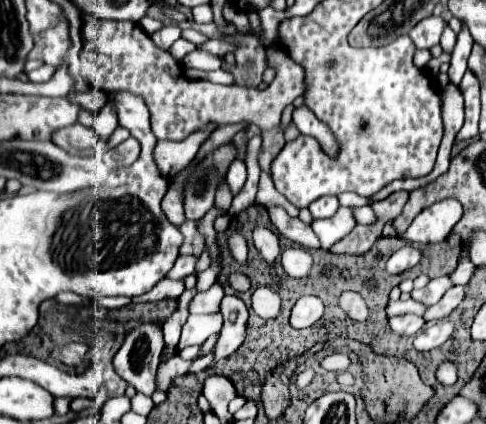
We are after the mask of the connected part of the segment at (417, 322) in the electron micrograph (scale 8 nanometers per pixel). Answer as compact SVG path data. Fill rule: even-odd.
M404 314L390 318L390 328L400 336L416 336L424 328L426 320L416 314Z

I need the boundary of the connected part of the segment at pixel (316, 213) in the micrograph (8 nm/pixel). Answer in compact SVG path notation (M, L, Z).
M322 196L318 200L314 200L308 208L312 212L314 218L328 218L338 210L338 198L336 196Z

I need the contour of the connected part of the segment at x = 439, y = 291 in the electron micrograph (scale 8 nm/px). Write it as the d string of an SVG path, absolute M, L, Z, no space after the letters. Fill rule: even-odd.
M448 276L432 278L426 288L422 288L422 290L412 290L412 298L418 300L418 302L424 302L424 304L428 304L428 306L432 306L432 304L436 304L436 302L444 296L444 292L446 292L450 286L452 286L452 282L450 282Z

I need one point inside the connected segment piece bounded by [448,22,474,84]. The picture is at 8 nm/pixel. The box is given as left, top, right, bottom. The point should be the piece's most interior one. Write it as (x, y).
(462, 49)

